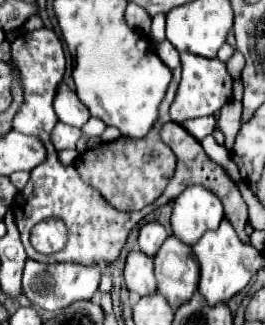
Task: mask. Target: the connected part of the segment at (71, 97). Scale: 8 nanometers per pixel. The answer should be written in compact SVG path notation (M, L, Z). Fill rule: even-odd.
M59 83L53 107L55 107L59 121L73 125L73 127L83 127L87 123L87 119L91 117L89 109L77 99L75 91L71 91L65 83Z

